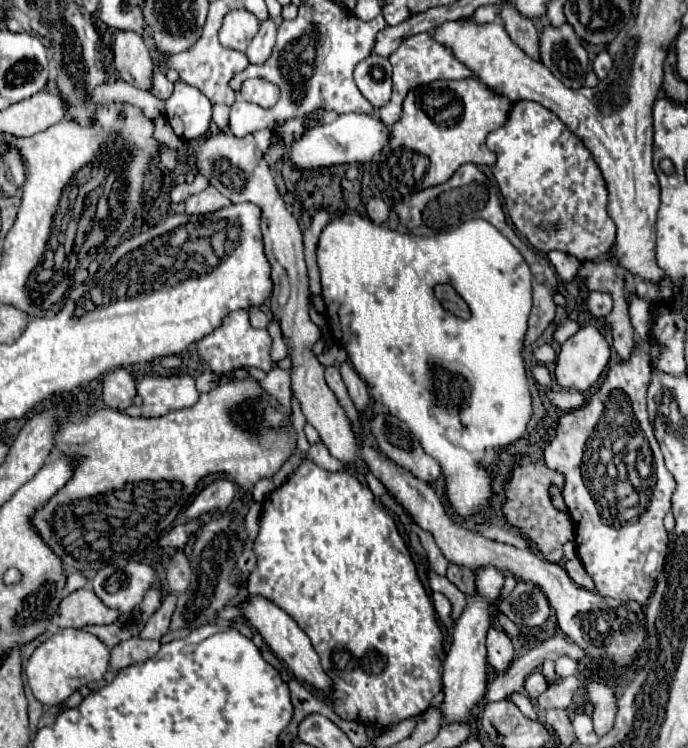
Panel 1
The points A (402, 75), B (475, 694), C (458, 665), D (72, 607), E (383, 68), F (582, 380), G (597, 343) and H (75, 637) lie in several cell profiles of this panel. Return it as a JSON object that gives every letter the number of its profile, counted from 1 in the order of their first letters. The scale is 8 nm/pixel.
{"A":1,"B":2,"C":2,"D":3,"E":4,"F":5,"G":5,"H":6}

